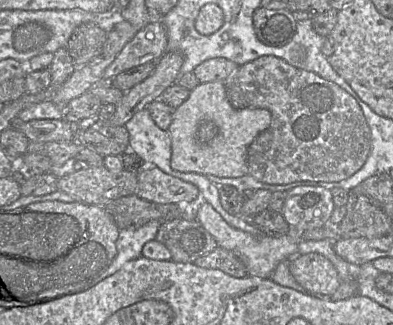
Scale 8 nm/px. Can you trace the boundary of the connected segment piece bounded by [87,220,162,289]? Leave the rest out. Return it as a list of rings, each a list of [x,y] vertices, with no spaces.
[[[152,220],[139,228],[119,229],[119,236],[116,242],[116,257],[106,271],[92,281],[90,283],[91,286],[87,289],[116,273],[127,262],[142,256],[143,246],[156,238],[161,223],[161,221]]]

